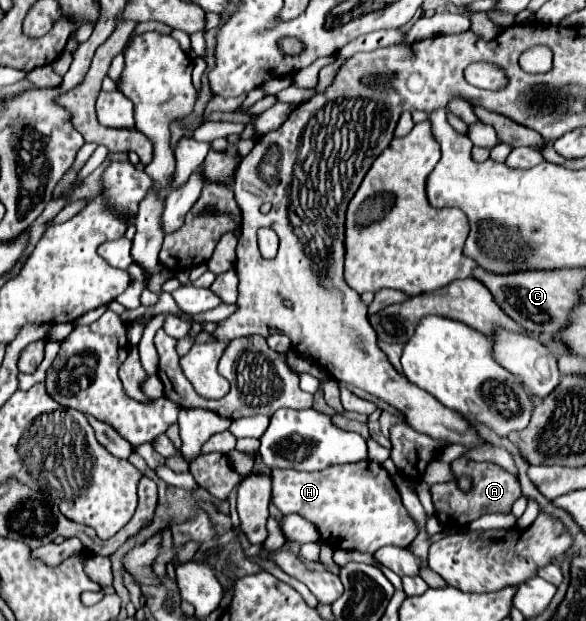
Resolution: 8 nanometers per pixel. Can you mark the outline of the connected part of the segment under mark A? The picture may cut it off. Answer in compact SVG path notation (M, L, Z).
M452 462L452 472L456 476L460 474L470 474L472 476L472 492L464 494L456 482L448 482L448 484L434 484L432 486L432 502L436 508L436 518L440 520L440 524L444 528L464 528L470 522L478 520L484 514L492 514L492 512L510 512L512 504L522 496L520 494L520 484L518 478L514 474L508 474L506 470L502 470L498 464L486 464L486 462Z

